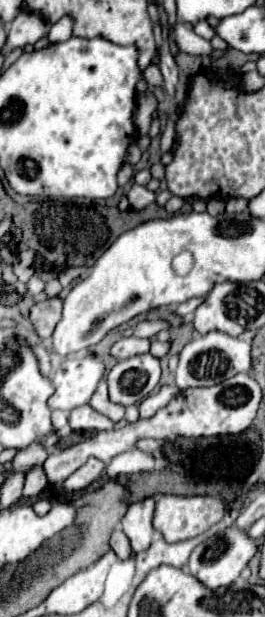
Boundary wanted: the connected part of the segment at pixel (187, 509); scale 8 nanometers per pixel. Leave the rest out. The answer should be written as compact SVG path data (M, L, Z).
M162 495L156 503L154 525L168 543L202 535L224 517L224 503L218 497Z

